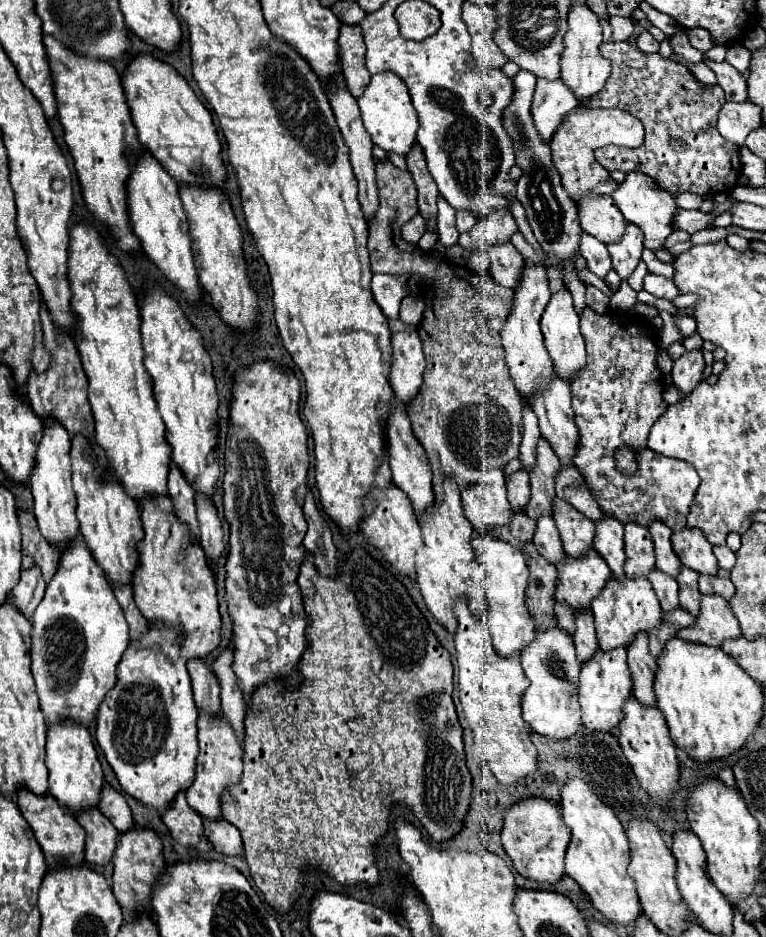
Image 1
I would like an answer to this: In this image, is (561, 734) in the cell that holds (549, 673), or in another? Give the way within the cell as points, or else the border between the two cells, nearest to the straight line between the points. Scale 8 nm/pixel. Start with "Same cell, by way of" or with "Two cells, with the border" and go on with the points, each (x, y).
Same cell, by way of (549, 704)

